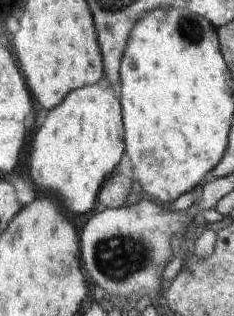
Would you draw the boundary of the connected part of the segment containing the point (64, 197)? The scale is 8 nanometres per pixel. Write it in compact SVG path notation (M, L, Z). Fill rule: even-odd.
M106 78L98 84L69 92L56 108L48 111L42 127L36 129L32 150L28 150L30 154L28 168L34 186L55 194L62 208L74 216L82 216L92 208L99 208L97 198L103 181L116 172L116 166L125 154L125 128L121 102L115 94Z

